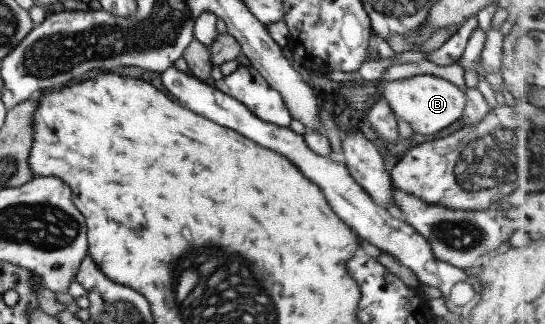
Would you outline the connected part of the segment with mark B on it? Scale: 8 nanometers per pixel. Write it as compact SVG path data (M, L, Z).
M419 74L408 78L387 81L383 85L382 97L387 101L393 115L410 126L414 135L432 135L448 127L461 117L466 103L464 90L440 77Z

